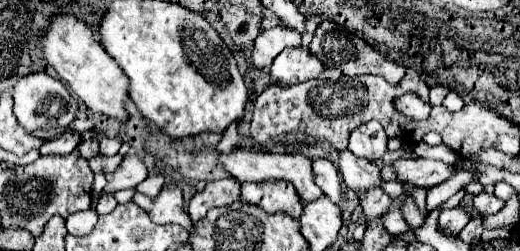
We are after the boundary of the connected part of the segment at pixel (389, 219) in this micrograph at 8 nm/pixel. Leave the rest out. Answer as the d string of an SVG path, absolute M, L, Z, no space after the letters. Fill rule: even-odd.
M391 205L391 209L385 213L385 217L381 217L381 223L383 223L383 229L391 235L399 235L403 231L409 231L405 219L401 217L401 211L397 207Z

